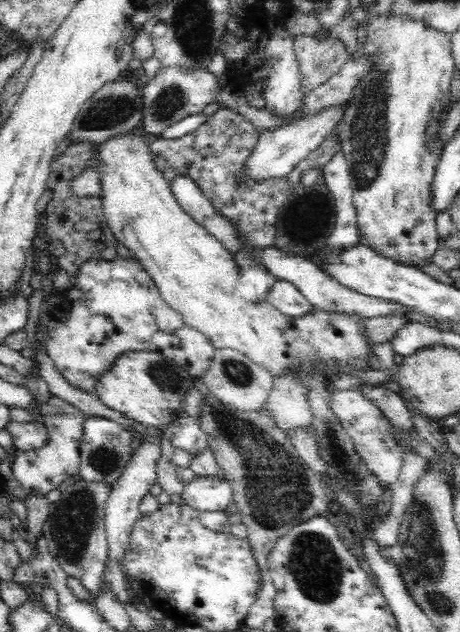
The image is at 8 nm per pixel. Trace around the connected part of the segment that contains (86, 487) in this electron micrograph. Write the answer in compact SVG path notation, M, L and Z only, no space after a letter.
M84 478L74 482L61 493L61 499L50 503L50 515L44 522L42 536L47 541L49 552L56 558L61 569L70 577L80 579L94 597L99 597L98 579L102 575L108 555L105 531L106 503L113 488L111 481L86 481Z

